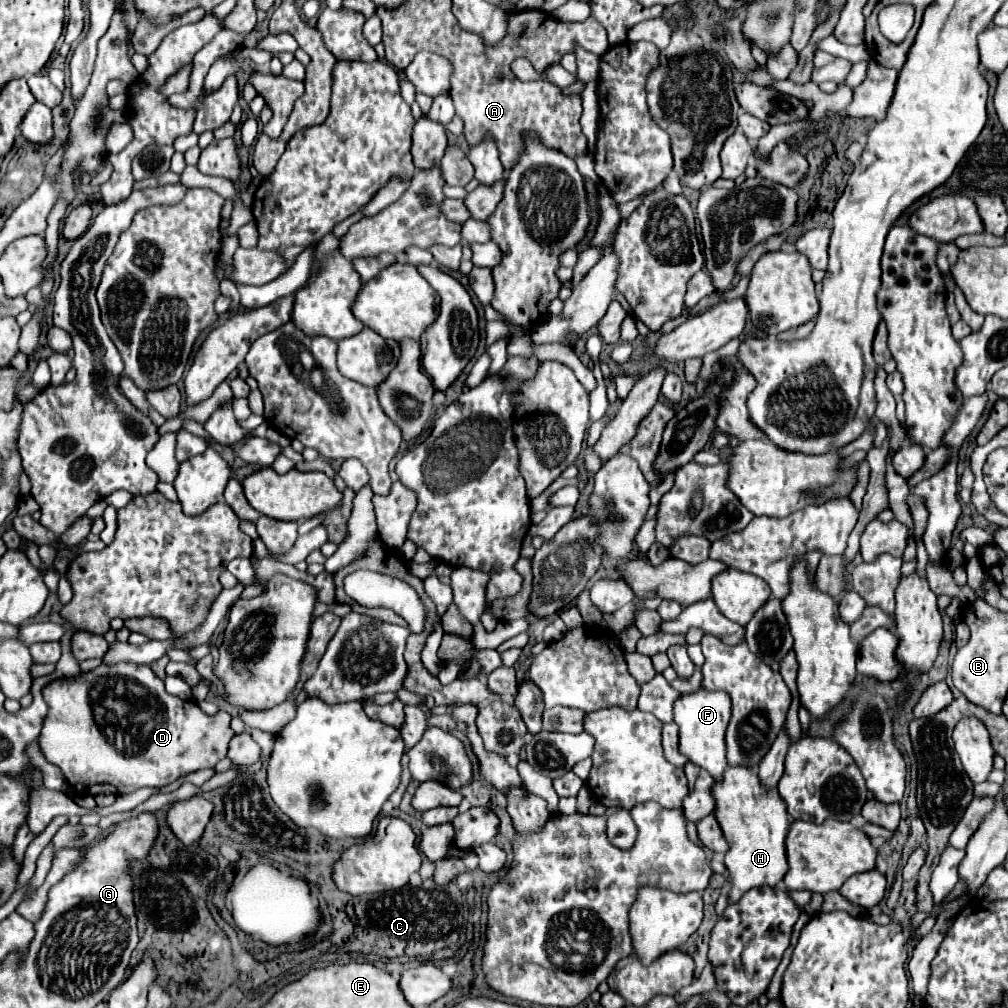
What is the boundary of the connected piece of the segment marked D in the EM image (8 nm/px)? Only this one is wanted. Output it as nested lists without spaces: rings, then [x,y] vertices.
[[[116,662],[100,664],[90,672],[78,676],[58,678],[44,686],[42,696],[48,704],[48,714],[42,720],[42,732],[38,738],[44,758],[58,766],[66,776],[70,788],[76,794],[126,794],[138,788],[160,788],[190,772],[202,768],[214,768],[228,752],[228,744],[234,738],[230,728],[230,714],[218,712],[214,716],[204,714],[196,702],[184,702],[170,696],[164,690],[164,682],[150,670],[148,664]]]

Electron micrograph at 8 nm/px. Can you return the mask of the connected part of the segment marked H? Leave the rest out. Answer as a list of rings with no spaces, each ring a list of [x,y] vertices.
[[[726,768],[724,780],[714,784],[714,800],[716,800],[716,820],[730,844],[730,850],[724,856],[724,864],[728,870],[728,902],[736,902],[746,890],[770,886],[776,888],[786,874],[786,850],[784,840],[788,832],[788,816],[786,804],[778,796],[776,788],[766,790],[760,786],[760,780],[752,768]]]

